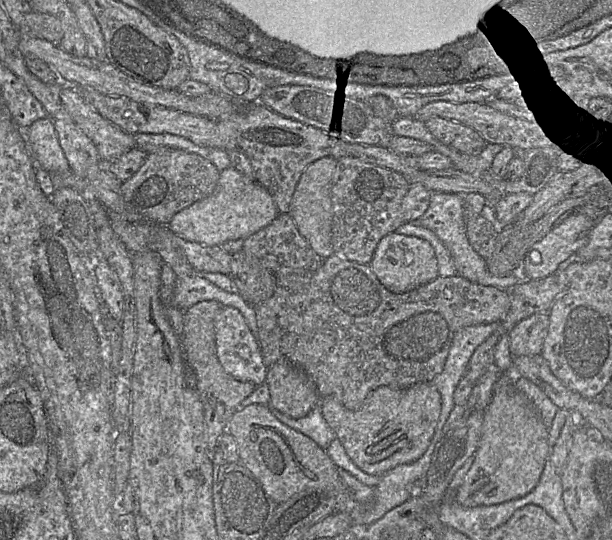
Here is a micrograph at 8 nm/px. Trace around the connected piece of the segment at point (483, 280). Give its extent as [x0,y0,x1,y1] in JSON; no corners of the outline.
[416,192,523,290]

